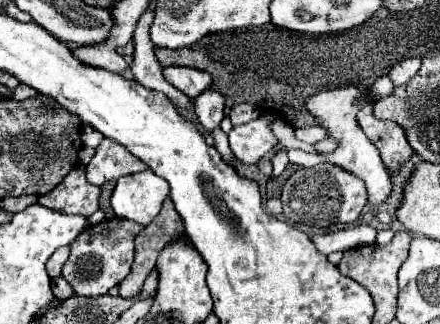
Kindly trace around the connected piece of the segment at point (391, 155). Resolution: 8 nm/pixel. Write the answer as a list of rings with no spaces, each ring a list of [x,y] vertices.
[[[372,103],[358,113],[358,123],[370,141],[378,147],[380,157],[390,173],[398,173],[400,167],[414,155],[404,129],[392,121],[380,121],[372,115]]]

